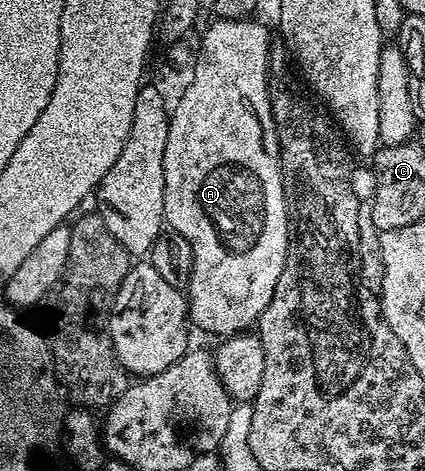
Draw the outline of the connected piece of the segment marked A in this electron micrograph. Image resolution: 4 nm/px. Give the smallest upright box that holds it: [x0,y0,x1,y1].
[164,17,292,337]

